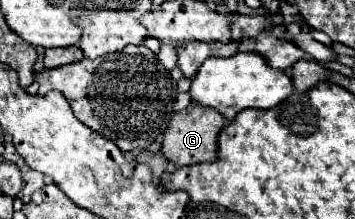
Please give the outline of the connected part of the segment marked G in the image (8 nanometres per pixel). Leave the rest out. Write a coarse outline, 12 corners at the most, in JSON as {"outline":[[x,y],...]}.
{"outline":[[209,107],[175,113],[161,153],[177,167],[217,161],[225,119]]}

